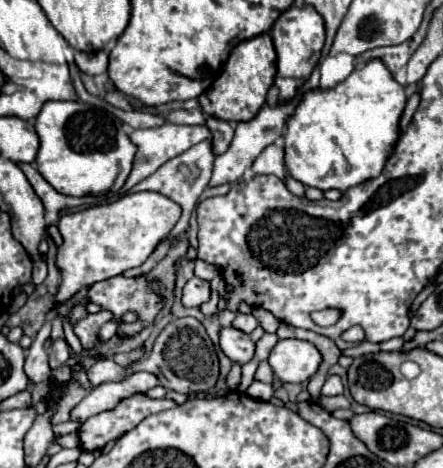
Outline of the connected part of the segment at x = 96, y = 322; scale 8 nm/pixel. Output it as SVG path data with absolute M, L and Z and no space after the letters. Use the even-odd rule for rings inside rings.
M100 311L100 313L90 313L90 315L84 317L80 323L76 323L76 325L74 325L74 333L76 333L78 339L82 341L82 347L96 351L96 349L100 347L100 343L96 341L98 329L100 329L100 325L104 325L104 323L110 321L110 319L112 319L112 313Z

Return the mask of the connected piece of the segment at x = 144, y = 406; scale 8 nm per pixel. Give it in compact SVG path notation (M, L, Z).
M142 393L120 401L120 405L108 413L100 413L82 423L78 437L84 451L102 449L108 441L118 439L126 431L134 429L142 419L160 411L172 409L176 403L170 399L150 399Z

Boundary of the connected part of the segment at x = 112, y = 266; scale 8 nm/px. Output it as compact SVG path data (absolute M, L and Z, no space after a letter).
M140 191L128 193L108 205L98 205L64 215L58 221L58 231L64 243L58 247L56 257L56 265L62 273L56 303L70 299L82 287L142 265L156 243L172 231L174 223L180 219L180 213L180 205L176 205L172 199L160 193Z

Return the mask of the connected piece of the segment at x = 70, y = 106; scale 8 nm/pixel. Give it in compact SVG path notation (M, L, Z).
M46 101L40 115L36 117L36 133L40 137L40 149L36 155L40 175L58 191L72 197L84 195L100 195L108 193L120 173L120 163L134 161L136 145L130 141L130 135L124 129L124 123L98 107L92 107L82 101Z

